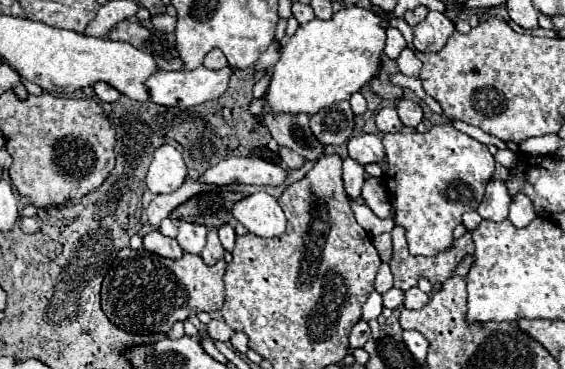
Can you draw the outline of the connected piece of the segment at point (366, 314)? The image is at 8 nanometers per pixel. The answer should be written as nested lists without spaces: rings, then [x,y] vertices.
[[[376,291],[372,292],[362,307],[362,319],[367,322],[377,319],[381,315],[382,308],[382,295]]]

